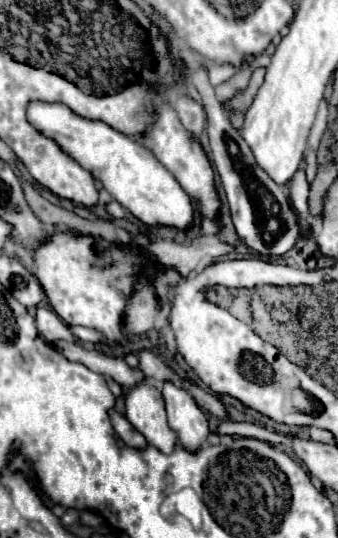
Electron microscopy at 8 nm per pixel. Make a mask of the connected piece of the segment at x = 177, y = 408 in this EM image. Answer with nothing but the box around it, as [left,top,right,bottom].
[162,380,210,452]

